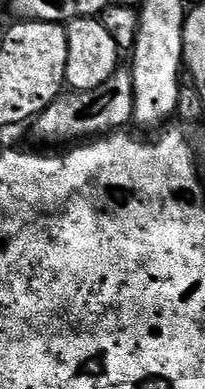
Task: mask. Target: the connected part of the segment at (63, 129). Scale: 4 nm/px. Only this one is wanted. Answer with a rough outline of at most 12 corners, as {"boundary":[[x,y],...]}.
{"boundary":[[133,72],[63,93],[35,120],[45,143],[73,145],[133,123]]}

